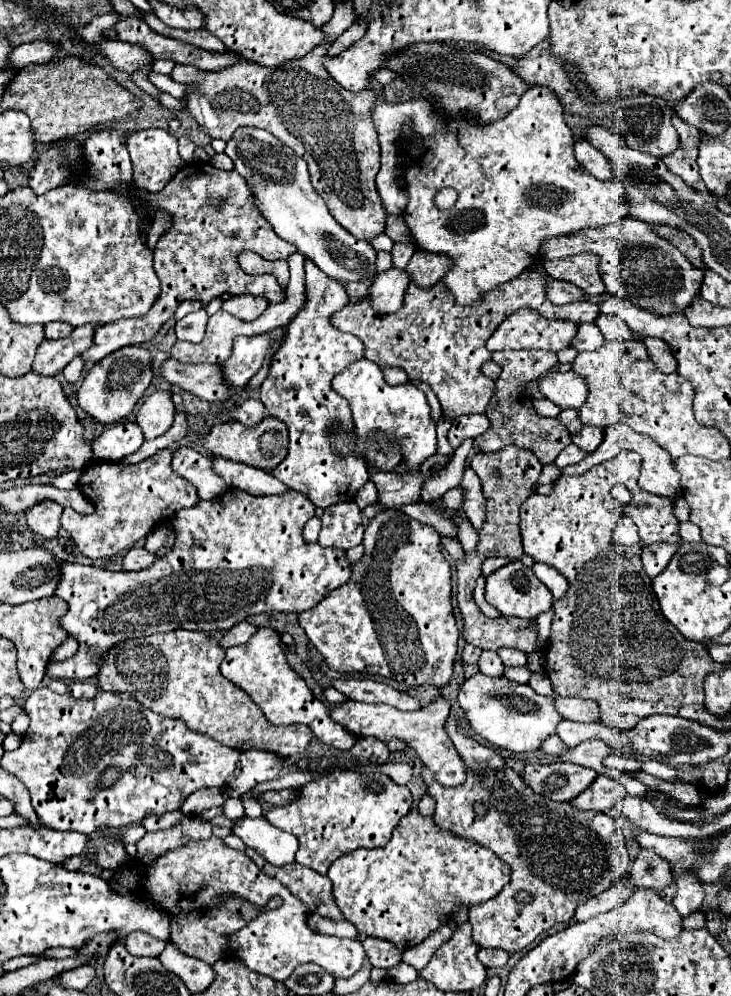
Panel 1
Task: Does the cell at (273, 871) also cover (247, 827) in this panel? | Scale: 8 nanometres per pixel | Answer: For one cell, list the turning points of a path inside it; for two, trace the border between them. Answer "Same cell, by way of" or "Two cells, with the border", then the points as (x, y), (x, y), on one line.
Two cells, with the border (247, 847), (255, 850), (259, 856), (262, 856), (273, 866), (285, 866), (285, 864), (291, 864), (291, 862), (295, 861)

